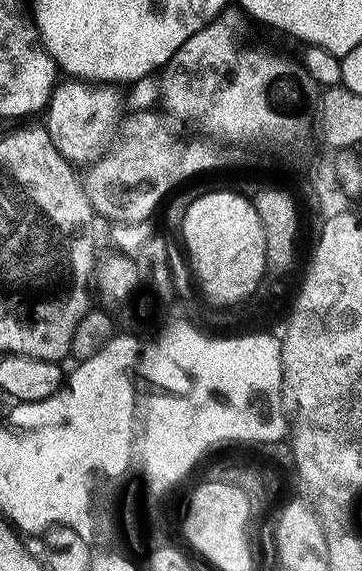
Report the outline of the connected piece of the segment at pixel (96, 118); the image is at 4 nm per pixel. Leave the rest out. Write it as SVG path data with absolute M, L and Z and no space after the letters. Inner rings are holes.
M76 79L62 80L54 88L43 113L43 124L59 155L77 167L88 166L101 156L105 146L116 134L117 126L121 124L121 91L116 85Z

